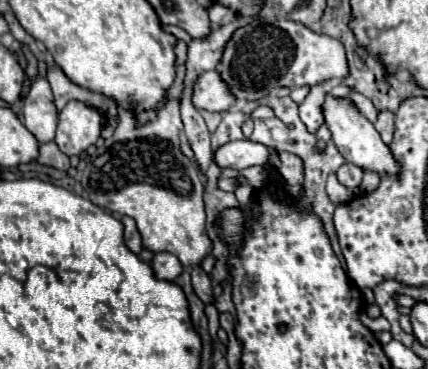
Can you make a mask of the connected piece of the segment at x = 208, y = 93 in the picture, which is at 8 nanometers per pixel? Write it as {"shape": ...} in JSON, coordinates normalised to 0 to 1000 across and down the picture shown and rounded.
{"shape":[[[495,190],[458,211],[449,244],[449,282],[491,304],[523,304],[537,282],[547,282],[547,266],[533,249],[533,238],[523,238],[514,201]]]}

